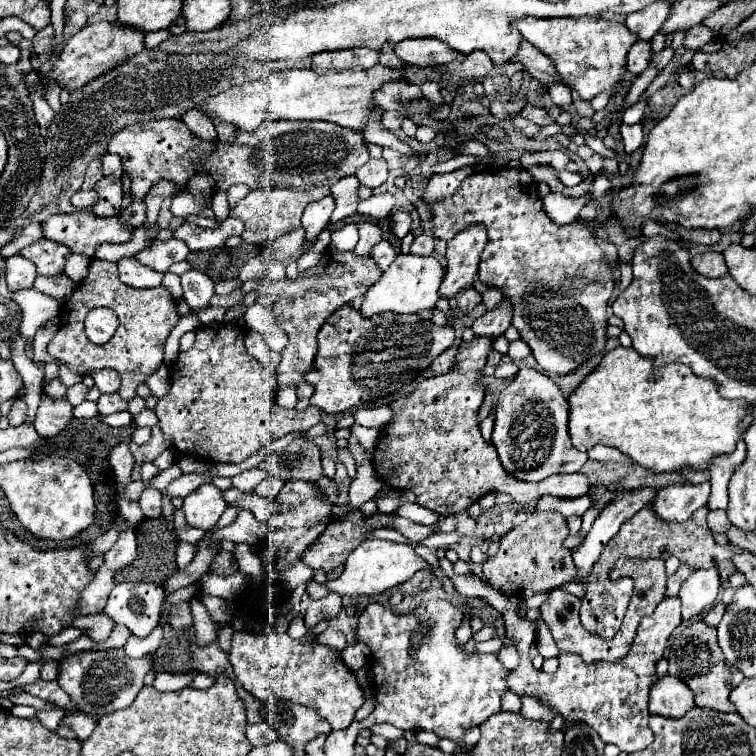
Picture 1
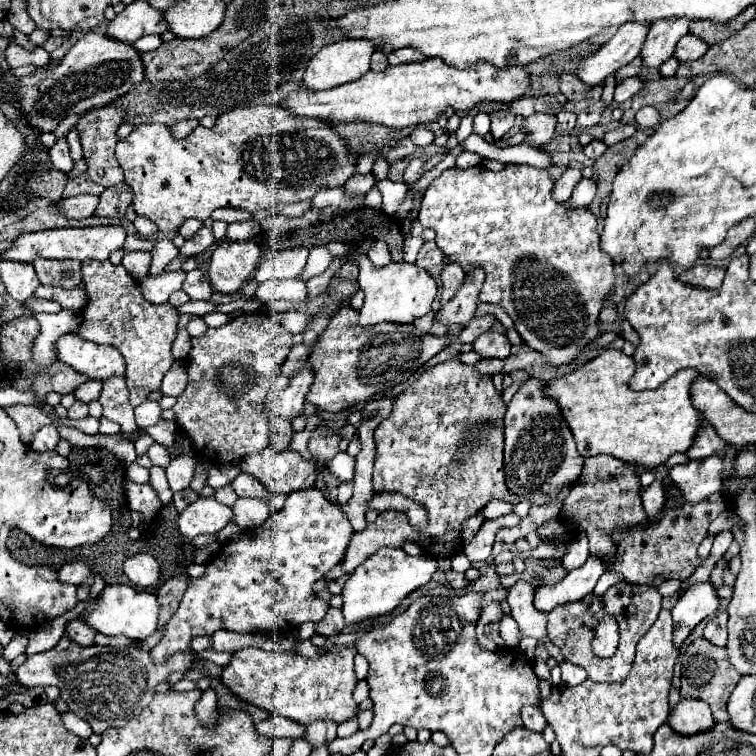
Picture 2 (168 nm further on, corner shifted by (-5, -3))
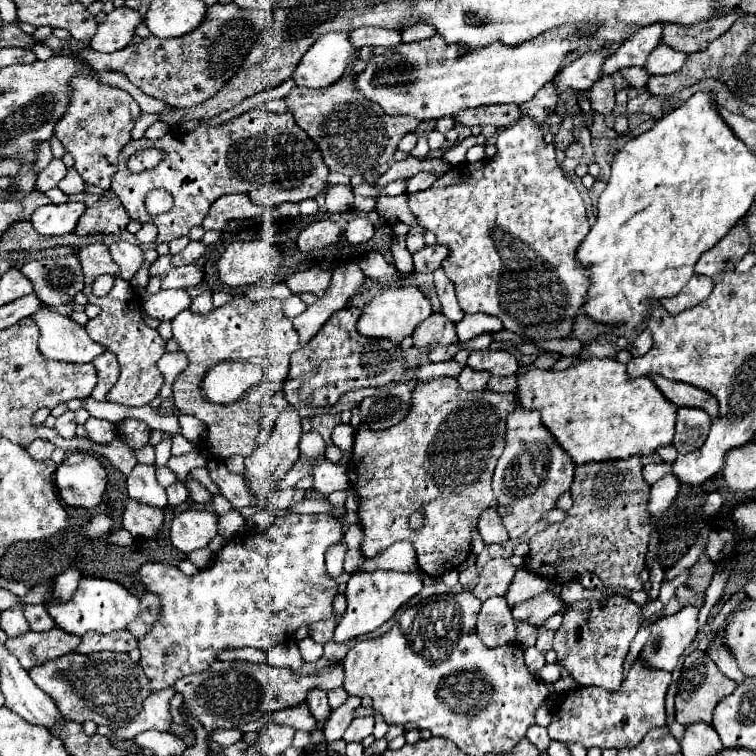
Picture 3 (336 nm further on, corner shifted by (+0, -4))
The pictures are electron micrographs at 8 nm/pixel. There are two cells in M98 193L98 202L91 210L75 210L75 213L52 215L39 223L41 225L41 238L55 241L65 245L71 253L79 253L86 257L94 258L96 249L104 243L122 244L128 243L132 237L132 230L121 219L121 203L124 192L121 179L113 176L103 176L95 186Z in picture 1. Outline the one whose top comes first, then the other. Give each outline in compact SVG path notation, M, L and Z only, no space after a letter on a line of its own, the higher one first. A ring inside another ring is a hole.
M103 176L95 186L98 202L91 207L91 212L99 216L115 216L121 212L124 192L121 179L113 176Z
M75 210L75 213L52 215L39 223L41 238L65 245L71 253L79 253L94 258L96 249L104 243L128 243L132 237L132 230L119 215L99 216L89 210Z

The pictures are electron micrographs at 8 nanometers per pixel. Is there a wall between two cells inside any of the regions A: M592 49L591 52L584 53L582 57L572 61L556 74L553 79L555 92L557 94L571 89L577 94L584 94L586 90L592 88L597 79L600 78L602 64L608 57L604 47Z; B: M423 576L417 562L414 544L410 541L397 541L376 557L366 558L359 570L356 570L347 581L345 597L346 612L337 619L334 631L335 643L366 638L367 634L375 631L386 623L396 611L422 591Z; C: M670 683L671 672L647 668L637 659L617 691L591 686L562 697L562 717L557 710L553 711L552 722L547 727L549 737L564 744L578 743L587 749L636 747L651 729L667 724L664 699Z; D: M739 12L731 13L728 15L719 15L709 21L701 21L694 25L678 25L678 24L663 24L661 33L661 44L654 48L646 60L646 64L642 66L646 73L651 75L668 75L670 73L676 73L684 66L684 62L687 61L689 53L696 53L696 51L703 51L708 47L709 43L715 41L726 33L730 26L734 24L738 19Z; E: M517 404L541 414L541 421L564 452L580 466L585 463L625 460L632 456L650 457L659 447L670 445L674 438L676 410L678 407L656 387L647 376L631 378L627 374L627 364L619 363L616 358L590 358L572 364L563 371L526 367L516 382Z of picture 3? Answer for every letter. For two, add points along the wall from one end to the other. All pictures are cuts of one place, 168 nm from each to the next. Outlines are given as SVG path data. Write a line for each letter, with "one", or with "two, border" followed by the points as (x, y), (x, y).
A: one
B: two, border (418, 568), (415, 567), (410, 571), (392, 569), (359, 570)
C: one
D: two, border (660, 44), (665, 44), (687, 54)
E: one

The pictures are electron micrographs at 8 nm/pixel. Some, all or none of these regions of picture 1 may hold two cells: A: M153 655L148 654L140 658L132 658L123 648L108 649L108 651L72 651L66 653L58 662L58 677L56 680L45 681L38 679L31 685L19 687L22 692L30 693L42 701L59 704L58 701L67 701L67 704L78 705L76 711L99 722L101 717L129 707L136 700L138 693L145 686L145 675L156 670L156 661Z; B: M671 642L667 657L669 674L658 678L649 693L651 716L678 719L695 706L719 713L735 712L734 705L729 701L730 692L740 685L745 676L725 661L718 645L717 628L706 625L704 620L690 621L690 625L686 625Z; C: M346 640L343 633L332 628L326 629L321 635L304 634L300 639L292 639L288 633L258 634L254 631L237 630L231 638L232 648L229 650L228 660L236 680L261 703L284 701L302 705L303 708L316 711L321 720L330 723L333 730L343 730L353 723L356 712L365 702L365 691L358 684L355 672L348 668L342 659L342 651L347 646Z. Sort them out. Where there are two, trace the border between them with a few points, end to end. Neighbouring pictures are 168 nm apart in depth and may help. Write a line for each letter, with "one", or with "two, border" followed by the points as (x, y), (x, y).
A: two, border (56, 679), (57, 684), (71, 698), (72, 703)
B: two, border (668, 674), (678, 677), (689, 688), (693, 693), (696, 705)
C: two, border (313, 636), (312, 638), (318, 643), (332, 646), (341, 652)

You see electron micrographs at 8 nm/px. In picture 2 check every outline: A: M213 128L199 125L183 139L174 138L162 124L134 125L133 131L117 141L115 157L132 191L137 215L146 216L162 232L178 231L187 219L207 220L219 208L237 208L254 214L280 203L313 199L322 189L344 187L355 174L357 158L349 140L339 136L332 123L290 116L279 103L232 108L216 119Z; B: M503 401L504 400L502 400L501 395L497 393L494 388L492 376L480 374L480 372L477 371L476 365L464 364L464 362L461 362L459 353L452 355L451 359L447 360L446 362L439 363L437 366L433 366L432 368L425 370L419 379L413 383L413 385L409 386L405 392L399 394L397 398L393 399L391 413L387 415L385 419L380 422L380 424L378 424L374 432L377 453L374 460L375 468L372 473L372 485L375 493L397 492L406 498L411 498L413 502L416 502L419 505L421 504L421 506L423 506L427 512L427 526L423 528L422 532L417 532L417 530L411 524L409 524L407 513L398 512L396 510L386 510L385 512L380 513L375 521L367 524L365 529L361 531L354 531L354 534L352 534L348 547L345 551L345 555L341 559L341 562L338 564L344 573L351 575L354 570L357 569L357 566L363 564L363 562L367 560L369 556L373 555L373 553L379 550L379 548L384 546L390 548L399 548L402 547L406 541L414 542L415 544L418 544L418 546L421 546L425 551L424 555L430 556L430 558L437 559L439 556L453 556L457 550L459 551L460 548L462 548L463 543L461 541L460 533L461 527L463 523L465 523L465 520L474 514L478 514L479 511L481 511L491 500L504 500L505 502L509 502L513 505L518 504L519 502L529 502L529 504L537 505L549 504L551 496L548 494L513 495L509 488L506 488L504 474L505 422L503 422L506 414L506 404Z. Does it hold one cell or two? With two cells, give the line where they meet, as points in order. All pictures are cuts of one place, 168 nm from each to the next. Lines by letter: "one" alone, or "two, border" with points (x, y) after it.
A: one
B: one

